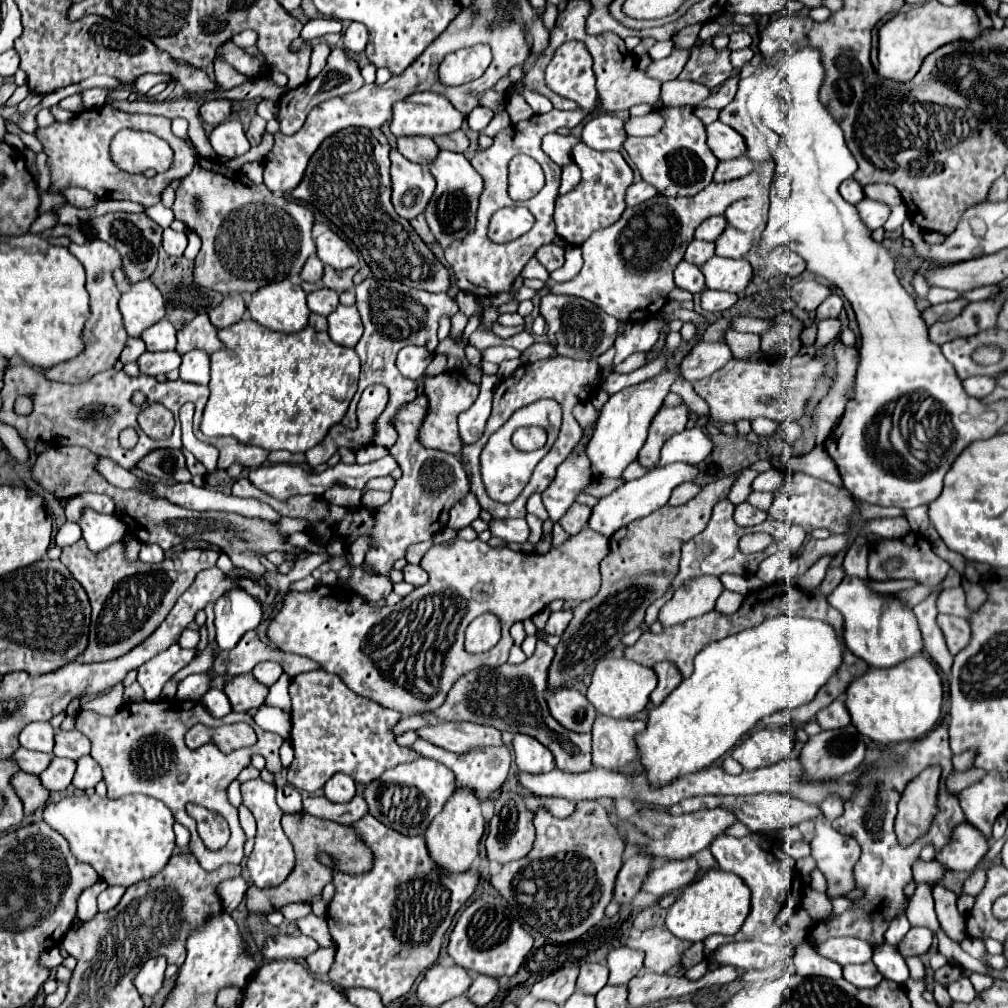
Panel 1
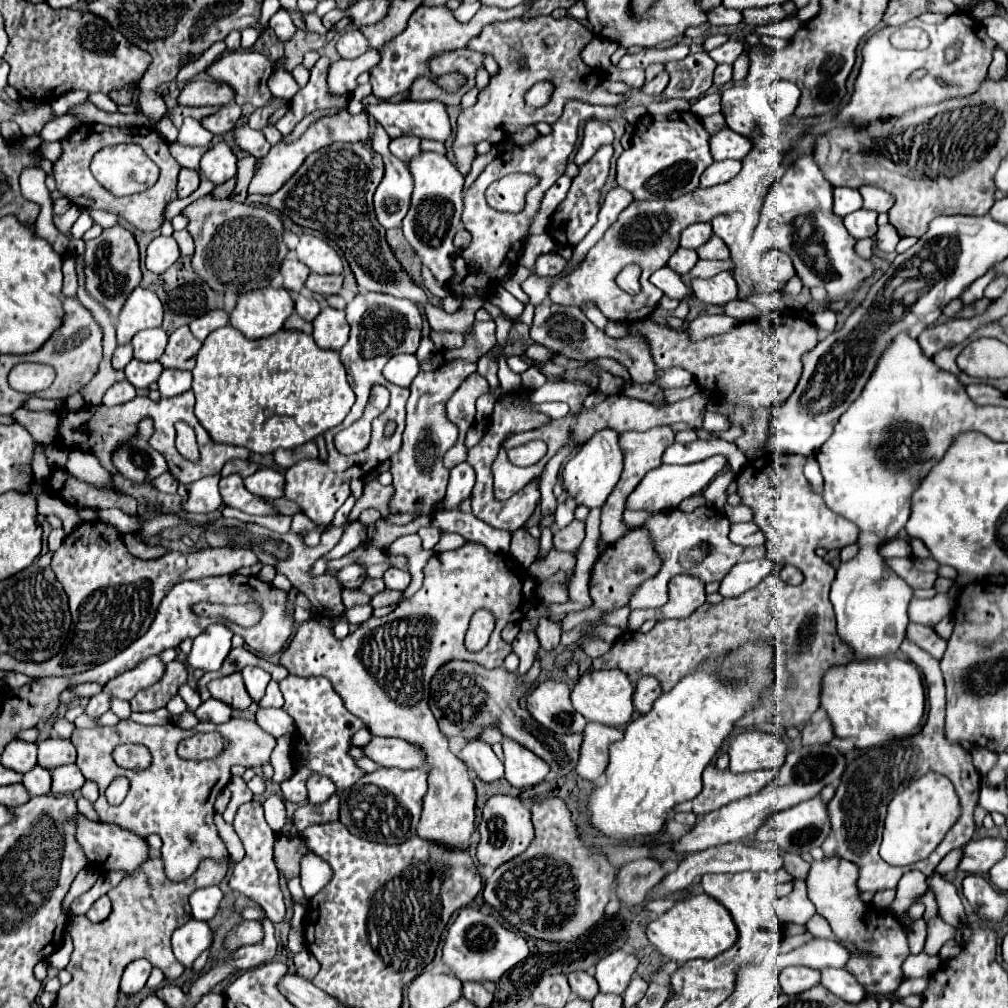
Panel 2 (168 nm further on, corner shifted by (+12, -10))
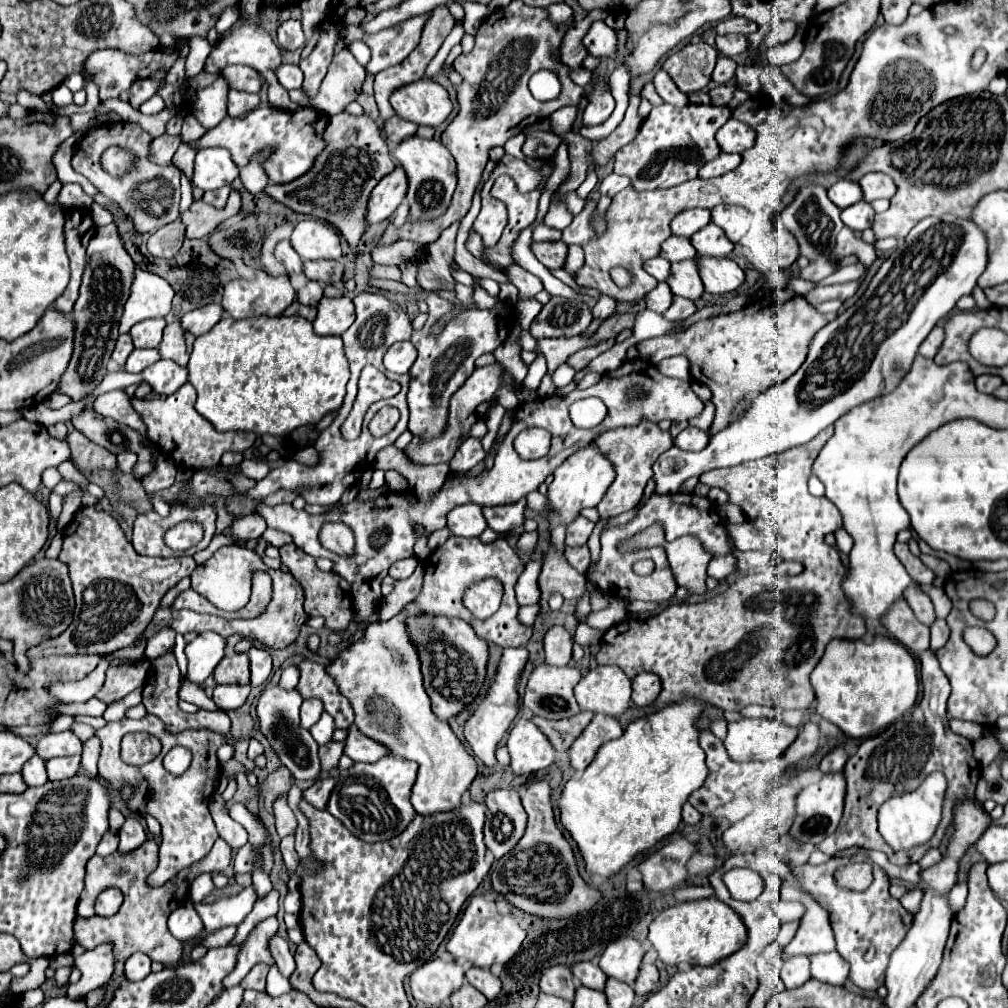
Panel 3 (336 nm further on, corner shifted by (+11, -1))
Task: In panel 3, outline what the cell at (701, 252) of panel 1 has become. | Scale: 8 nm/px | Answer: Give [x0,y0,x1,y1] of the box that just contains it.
[659,235,697,263]

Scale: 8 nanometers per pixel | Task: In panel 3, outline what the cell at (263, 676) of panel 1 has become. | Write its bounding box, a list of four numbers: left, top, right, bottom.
[249,647,273,687]

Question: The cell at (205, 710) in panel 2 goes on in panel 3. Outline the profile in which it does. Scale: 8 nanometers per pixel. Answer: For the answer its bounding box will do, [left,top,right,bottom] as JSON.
[213,685,251,711]

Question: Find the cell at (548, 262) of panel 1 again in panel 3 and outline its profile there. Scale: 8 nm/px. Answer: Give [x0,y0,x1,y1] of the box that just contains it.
[533,241,567,269]

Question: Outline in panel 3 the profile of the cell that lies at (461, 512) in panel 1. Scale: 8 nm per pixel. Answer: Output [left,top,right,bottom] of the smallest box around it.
[449,437,485,471]

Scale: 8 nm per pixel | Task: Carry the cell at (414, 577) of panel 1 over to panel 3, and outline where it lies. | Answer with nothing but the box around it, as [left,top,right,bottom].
[389,557,419,579]

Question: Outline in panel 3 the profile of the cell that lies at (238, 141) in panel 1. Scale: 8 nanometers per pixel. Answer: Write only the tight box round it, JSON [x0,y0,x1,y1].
[193,147,239,191]

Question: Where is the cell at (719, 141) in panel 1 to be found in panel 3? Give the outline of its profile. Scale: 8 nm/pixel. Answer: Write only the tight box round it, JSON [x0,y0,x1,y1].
[717,119,755,153]

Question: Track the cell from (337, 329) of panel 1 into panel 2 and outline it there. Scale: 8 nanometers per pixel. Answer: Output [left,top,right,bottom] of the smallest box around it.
[314,306,350,350]

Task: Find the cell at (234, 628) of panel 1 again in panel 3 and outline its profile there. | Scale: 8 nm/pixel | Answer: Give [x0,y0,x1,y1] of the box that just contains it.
[185,631,225,685]

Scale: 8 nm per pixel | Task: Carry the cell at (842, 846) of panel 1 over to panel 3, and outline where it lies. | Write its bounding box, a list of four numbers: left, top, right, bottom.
[793,853,913,991]

